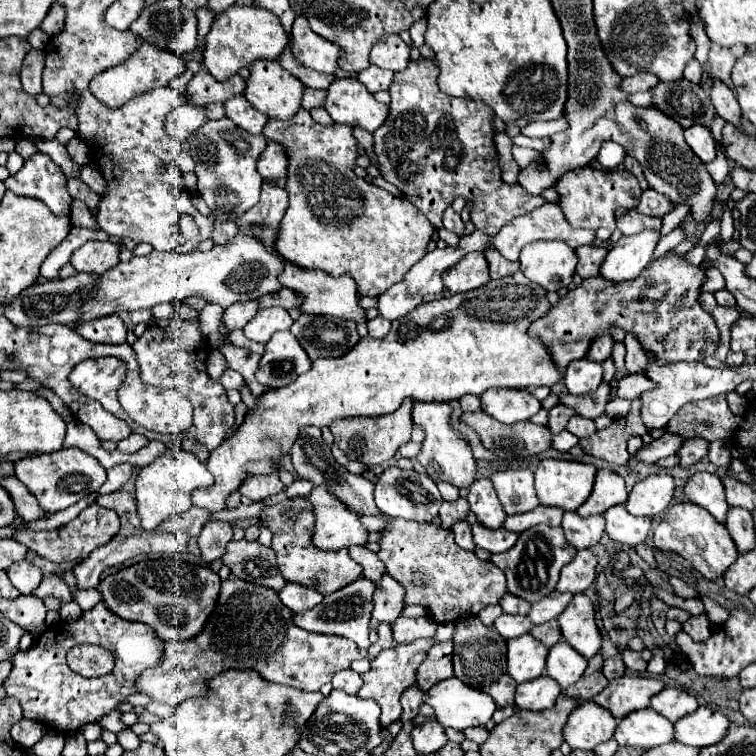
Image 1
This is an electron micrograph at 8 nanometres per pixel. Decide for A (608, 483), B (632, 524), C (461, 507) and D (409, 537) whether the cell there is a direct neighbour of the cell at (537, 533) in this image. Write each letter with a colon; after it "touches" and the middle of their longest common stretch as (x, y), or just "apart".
A: apart
B: apart
C: apart
D: touches (502, 571)

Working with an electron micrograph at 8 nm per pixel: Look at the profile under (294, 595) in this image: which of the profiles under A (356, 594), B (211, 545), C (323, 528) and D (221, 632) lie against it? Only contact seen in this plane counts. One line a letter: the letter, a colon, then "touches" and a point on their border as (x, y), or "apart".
A: touches (310, 608)
B: apart
C: apart
D: touches (283, 603)

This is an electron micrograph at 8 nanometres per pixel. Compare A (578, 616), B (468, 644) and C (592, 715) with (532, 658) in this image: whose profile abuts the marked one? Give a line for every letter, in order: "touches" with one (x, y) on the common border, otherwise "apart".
A: apart
B: touches (506, 664)
C: apart

